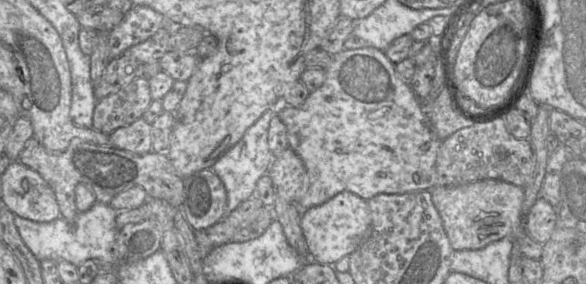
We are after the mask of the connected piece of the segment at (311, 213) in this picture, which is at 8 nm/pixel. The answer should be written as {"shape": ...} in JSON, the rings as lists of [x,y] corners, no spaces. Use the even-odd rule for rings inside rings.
{"shape":[[[343,191],[323,204],[305,210],[300,217],[300,227],[310,260],[322,265],[334,265],[342,257],[350,256],[367,238],[371,229],[371,214],[367,201],[354,193]]]}

